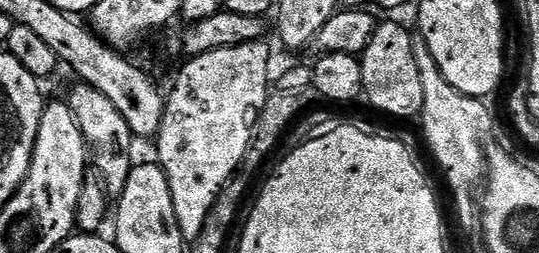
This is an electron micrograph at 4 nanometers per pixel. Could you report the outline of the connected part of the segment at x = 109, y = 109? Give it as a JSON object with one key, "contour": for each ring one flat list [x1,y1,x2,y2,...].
{"contour":[[75,84,71,90,71,98,69,97,69,105,75,111,75,119,87,141,93,169,102,178,103,187,107,189,108,195,118,200,123,195,133,165,131,159,133,135,125,116,121,116,121,112,117,112,117,107,104,94,97,92,97,88,86,84]]}

